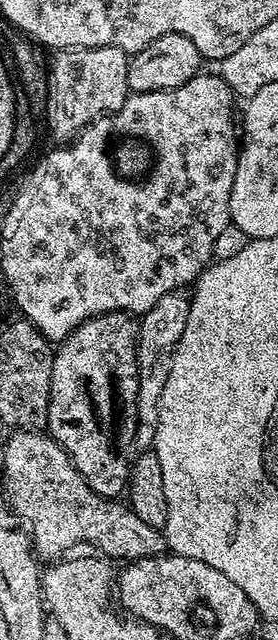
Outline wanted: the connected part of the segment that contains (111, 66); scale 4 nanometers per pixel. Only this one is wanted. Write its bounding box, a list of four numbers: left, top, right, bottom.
[43,45,131,143]

